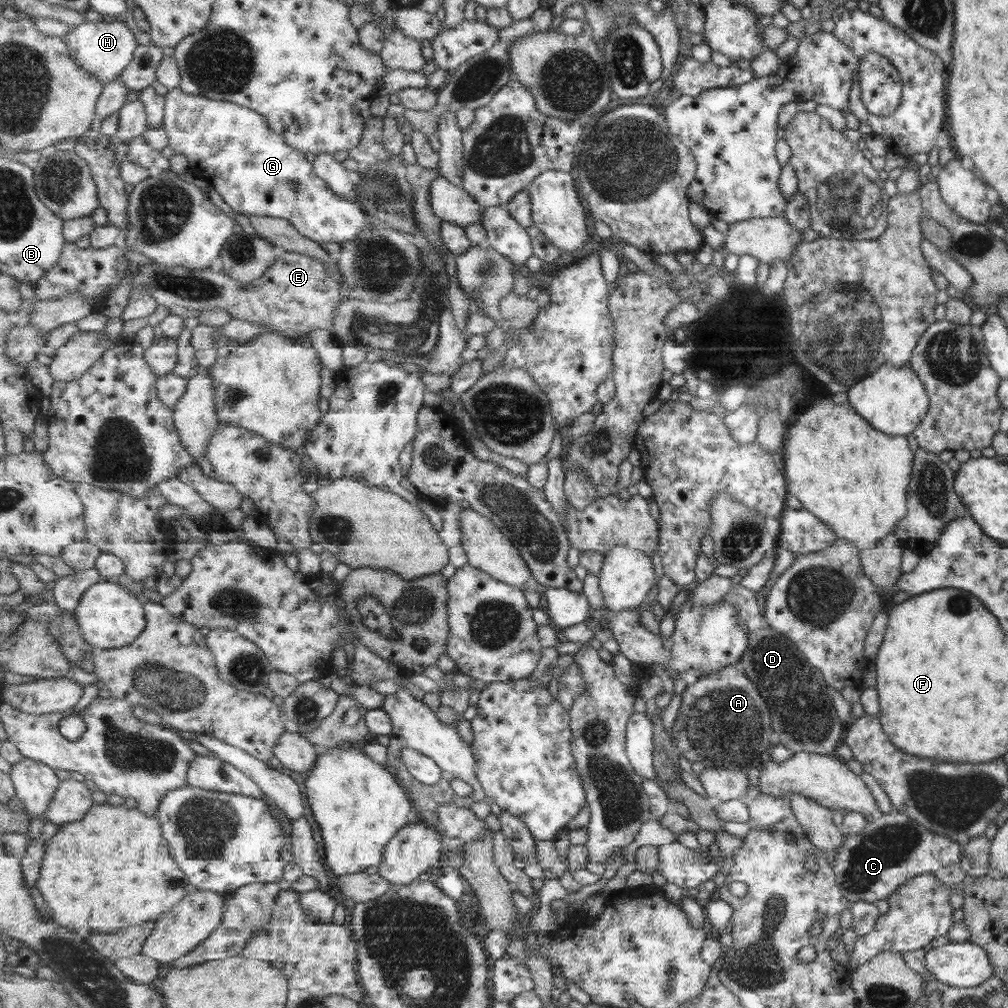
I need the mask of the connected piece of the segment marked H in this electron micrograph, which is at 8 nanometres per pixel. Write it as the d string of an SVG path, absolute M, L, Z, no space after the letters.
M113 19L83 22L69 30L64 38L69 43L73 55L77 57L77 63L81 63L87 71L91 71L105 84L117 79L131 64L135 51L140 45L135 32L125 24L125 21L118 22Z

